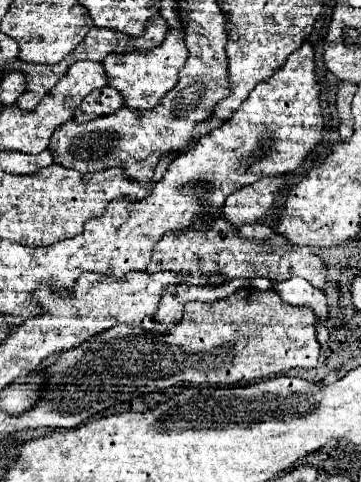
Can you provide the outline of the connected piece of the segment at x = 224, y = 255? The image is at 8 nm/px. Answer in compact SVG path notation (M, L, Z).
M216 217L204 223L202 229L186 229L186 231L168 231L154 247L154 257L146 267L148 273L156 271L172 271L172 273L188 273L184 279L186 285L208 285L208 275L218 275L220 283L234 281L234 279L254 279L254 277L268 277L272 281L286 281L290 277L304 277L314 287L324 289L326 275L324 275L324 261L312 253L308 247L296 249L296 263L292 263L292 251L284 245L288 243L286 237L278 235L268 225L246 225L246 227L232 227L226 219Z

